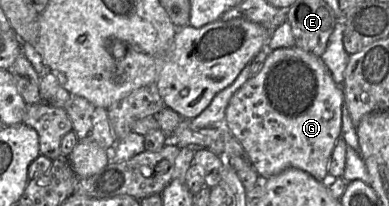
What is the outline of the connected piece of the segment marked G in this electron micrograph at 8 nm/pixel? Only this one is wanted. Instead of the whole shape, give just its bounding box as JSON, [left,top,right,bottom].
[224,46,344,182]

